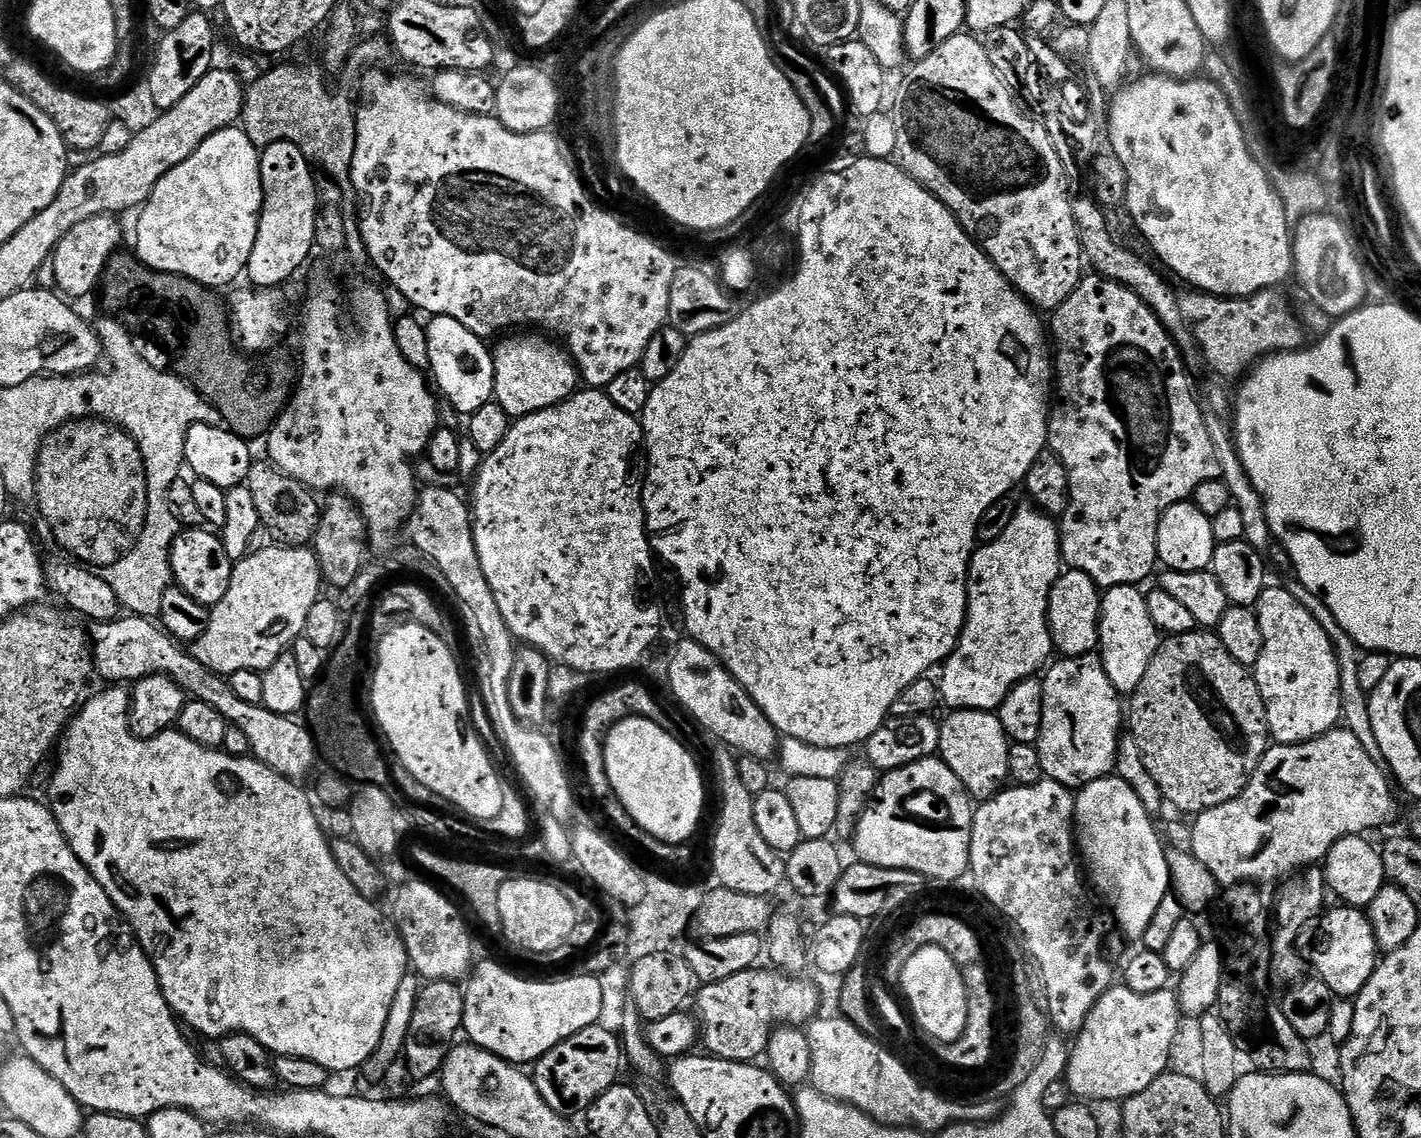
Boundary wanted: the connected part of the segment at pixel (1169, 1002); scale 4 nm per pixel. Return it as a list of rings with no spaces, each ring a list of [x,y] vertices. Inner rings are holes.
[[[1123,986],[1108,988],[1106,994],[1098,998],[1094,1010],[1090,1010],[1068,1053],[1066,1083],[1069,1093],[1080,1102],[1123,1102],[1134,1094],[1142,1094],[1142,1090],[1146,1090],[1146,1086],[1150,1086],[1154,1078],[1169,1071],[1172,1047],[1180,1036],[1180,1020],[1182,1021],[1180,998],[1175,991],[1163,988],[1158,990],[1158,994],[1134,994],[1134,990]]]

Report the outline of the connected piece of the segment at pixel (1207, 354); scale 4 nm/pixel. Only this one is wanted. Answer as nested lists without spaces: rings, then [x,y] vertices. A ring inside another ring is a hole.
[[[1080,198],[1073,199],[1072,209],[1076,212],[1080,246],[1091,271],[1140,296],[1142,302],[1148,304],[1164,324],[1168,335],[1185,353],[1197,352],[1211,375],[1240,378],[1265,356],[1275,356],[1277,352],[1295,352],[1305,347],[1304,328],[1292,313],[1283,291],[1256,292],[1253,296],[1239,298],[1210,296],[1195,290],[1179,292],[1171,288],[1138,253],[1123,248],[1108,233],[1105,209],[1096,202],[1089,203]]]

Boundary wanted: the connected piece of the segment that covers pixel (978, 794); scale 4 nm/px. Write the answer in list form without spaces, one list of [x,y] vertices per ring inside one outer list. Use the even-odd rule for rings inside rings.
[[[961,708],[947,713],[948,717],[940,724],[940,751],[939,759],[954,770],[954,774],[962,782],[969,797],[973,801],[983,802],[995,796],[1005,787],[1008,780],[1008,736],[1002,730],[1002,722],[996,712],[979,712],[973,708]]]

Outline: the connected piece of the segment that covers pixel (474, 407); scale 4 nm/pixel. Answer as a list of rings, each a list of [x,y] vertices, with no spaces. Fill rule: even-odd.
[[[433,316],[427,321],[430,342],[430,376],[439,395],[448,399],[448,404],[464,418],[473,416],[482,406],[493,403],[495,397],[495,368],[493,353],[462,322],[445,316]]]

